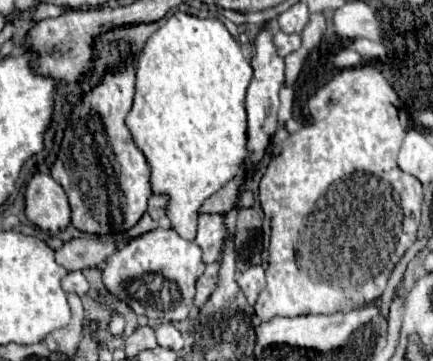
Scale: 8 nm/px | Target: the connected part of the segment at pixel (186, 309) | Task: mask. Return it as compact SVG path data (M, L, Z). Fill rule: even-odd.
M156 229L114 251L102 269L102 283L118 301L130 305L136 315L182 321L190 313L196 279L204 271L200 257L200 247L194 241L182 239L174 229Z

